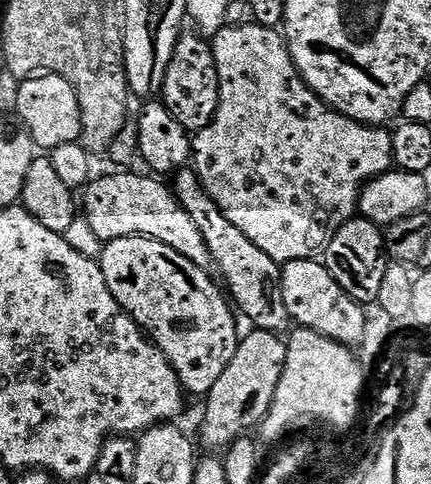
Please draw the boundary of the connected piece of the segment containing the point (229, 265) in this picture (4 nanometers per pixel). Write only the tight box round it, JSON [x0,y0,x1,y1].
[173,169,291,333]

